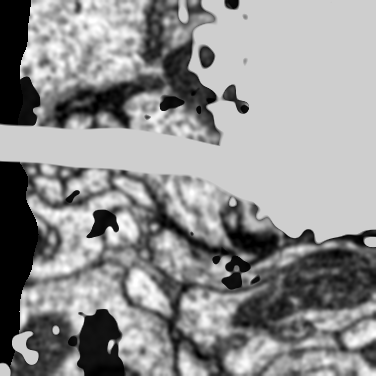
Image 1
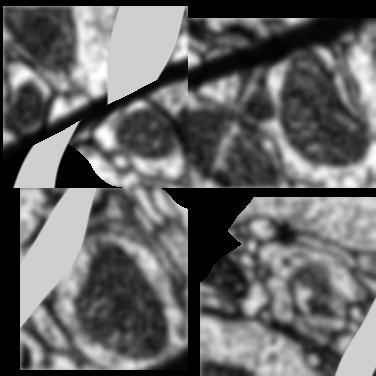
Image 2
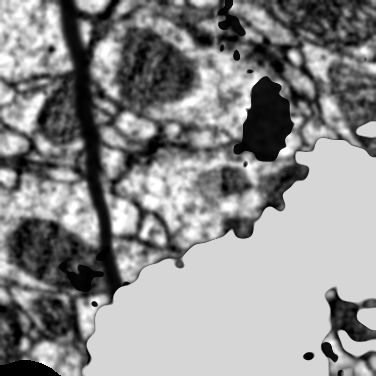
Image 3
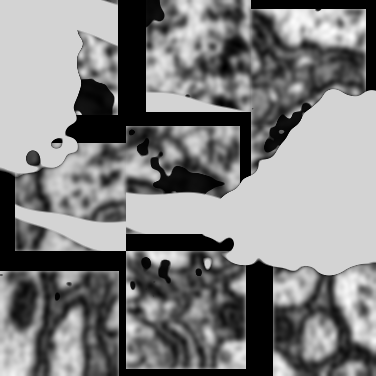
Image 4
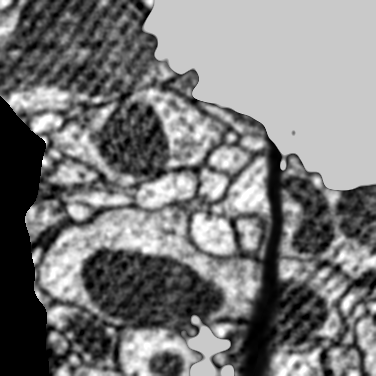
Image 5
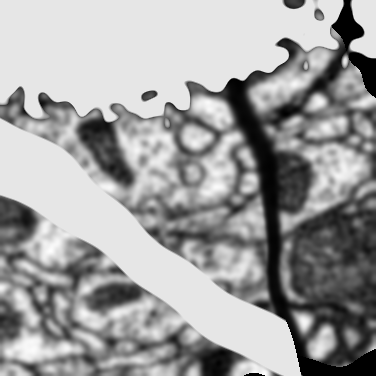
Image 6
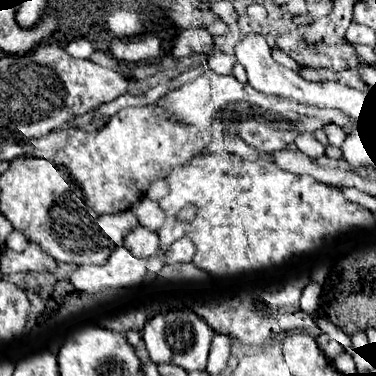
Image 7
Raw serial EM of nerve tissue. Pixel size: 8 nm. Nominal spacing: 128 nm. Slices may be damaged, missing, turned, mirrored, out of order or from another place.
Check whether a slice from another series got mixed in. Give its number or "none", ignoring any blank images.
4

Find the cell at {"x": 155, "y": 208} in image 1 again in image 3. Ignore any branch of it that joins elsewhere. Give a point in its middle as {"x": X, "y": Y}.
{"x": 135, "y": 128}

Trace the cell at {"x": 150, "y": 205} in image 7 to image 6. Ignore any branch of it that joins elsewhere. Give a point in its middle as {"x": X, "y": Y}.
{"x": 251, "y": 181}

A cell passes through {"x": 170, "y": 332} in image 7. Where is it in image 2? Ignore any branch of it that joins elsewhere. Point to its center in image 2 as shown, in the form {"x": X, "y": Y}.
{"x": 131, "y": 126}

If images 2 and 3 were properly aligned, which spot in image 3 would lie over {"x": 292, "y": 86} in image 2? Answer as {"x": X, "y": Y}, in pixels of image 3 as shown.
{"x": 257, "y": 199}

